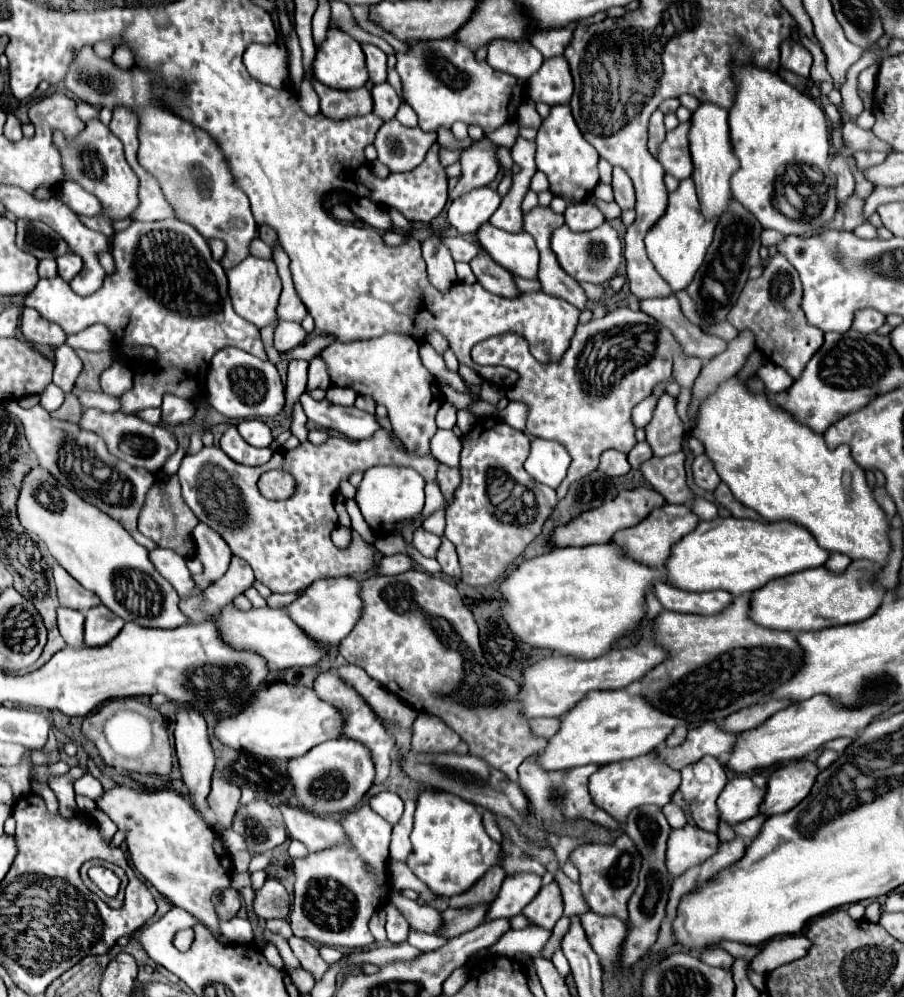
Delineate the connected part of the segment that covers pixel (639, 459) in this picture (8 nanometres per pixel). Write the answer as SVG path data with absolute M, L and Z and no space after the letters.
M643 441L643 443L637 443L631 451L629 451L629 463L631 463L631 467L633 469L637 469L639 467L639 463L643 463L645 459L651 459L653 457L653 451L651 451L651 447L649 447L649 443L647 441Z

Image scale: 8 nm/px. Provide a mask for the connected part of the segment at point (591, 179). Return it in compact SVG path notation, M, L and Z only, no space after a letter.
M569 105L551 107L551 113L547 119L543 119L535 143L537 143L535 163L537 169L547 175L551 193L559 197L567 197L573 203L581 203L583 199L587 199L595 189L595 185L599 183L599 171L597 171L599 155L597 151L593 151L593 145L585 141L581 131L577 131L577 123L571 115Z

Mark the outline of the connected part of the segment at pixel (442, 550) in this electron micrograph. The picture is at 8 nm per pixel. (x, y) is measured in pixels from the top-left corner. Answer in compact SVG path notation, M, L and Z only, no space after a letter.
M441 539L441 547L437 551L437 561L443 569L443 573L447 573L449 577L459 577L461 569L459 569L459 561L457 561L457 553L453 543L449 543L449 539Z

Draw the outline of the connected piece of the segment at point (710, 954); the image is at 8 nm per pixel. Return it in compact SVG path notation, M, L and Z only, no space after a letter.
M709 947L709 949L703 951L701 961L705 961L707 965L713 965L713 967L721 967L721 969L731 971L735 959L725 949L721 949L721 947Z

